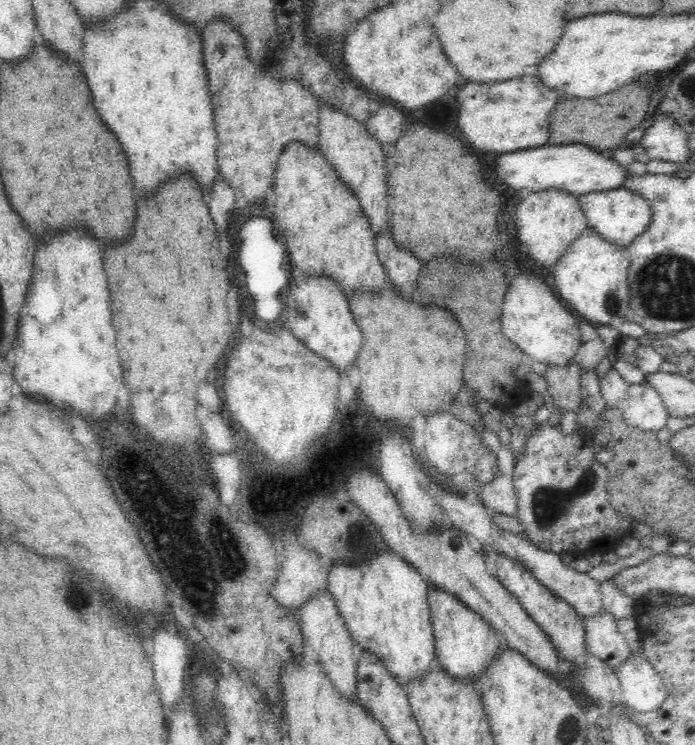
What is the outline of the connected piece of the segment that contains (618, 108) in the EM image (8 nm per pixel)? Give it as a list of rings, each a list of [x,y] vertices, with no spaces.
[[[627,83],[612,92],[596,98],[564,100],[550,114],[548,144],[583,144],[598,152],[605,153],[628,145],[626,136],[630,130],[641,125],[646,119],[650,92],[642,83]]]

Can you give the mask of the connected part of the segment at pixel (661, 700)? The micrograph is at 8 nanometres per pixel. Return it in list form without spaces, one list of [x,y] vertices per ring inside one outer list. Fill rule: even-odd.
[[[642,652],[631,655],[615,673],[622,687],[623,703],[631,711],[638,714],[655,712],[666,703],[666,687]]]

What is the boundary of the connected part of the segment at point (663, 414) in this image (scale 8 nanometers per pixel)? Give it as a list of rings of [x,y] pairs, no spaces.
[[[647,384],[629,386],[619,408],[630,426],[643,431],[664,428],[669,416],[660,395]]]

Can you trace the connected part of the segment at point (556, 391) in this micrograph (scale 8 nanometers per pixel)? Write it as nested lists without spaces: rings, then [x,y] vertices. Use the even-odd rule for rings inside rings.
[[[573,362],[566,367],[548,367],[544,378],[547,392],[560,413],[576,412],[582,401],[580,366]]]

